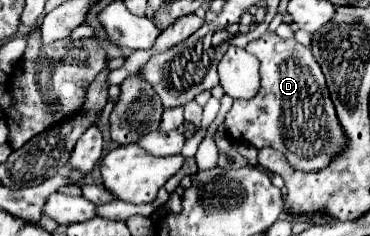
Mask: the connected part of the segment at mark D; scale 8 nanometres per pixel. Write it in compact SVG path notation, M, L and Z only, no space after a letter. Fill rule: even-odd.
M268 31L264 33L264 37L252 41L246 47L246 51L252 53L260 61L262 87L254 99L234 101L226 117L226 129L228 129L230 139L238 141L238 137L242 137L248 143L252 143L256 149L272 147L280 151L294 169L300 169L300 171L316 171L328 165L328 161L344 149L344 131L340 129L340 123L336 121L336 111L334 111L330 93L326 89L324 73L320 65L316 63L312 49L300 45L296 39L280 39L276 33Z

